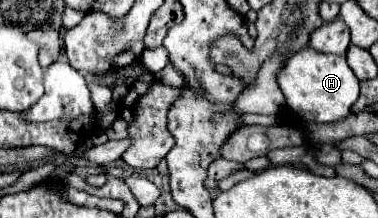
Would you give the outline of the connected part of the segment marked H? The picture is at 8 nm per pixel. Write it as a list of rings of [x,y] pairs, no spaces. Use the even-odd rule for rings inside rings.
[[[306,47],[294,53],[280,71],[280,89],[286,97],[286,105],[306,121],[330,123],[340,121],[350,113],[350,107],[358,99],[358,79],[348,67],[344,57],[324,55]]]

